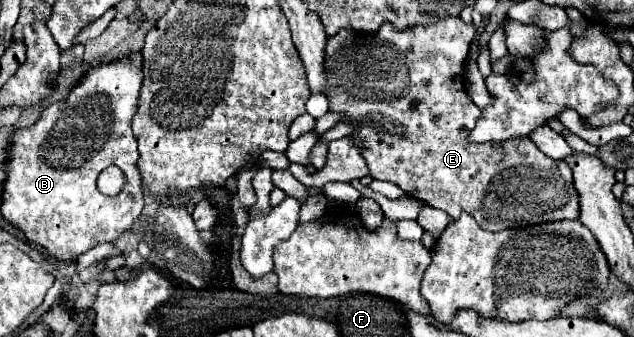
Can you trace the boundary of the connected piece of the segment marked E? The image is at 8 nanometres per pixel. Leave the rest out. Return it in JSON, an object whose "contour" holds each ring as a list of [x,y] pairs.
{"contour":[[[448,17],[448,19],[436,19],[436,23],[430,23],[426,27],[416,25],[410,29],[394,29],[390,21],[384,21],[382,27],[376,33],[356,33],[352,29],[340,29],[336,35],[326,39],[326,49],[324,49],[324,71],[326,71],[326,97],[330,101],[330,113],[342,113],[344,117],[340,119],[346,125],[354,125],[354,131],[348,135],[350,139],[360,141],[360,151],[362,157],[366,159],[366,165],[370,169],[370,175],[380,181],[392,181],[396,183],[406,195],[424,201],[430,207],[446,211],[452,219],[458,219],[462,211],[472,215],[482,229],[488,231],[504,231],[504,229],[516,229],[516,227],[528,227],[536,223],[546,223],[546,221],[562,221],[562,219],[578,219],[578,193],[572,185],[572,173],[570,167],[562,161],[554,161],[546,157],[528,137],[512,137],[502,143],[470,143],[468,135],[474,129],[474,125],[480,119],[480,109],[470,101],[470,95],[464,87],[464,61],[468,57],[470,43],[474,39],[474,25],[464,23],[460,17]]]}

